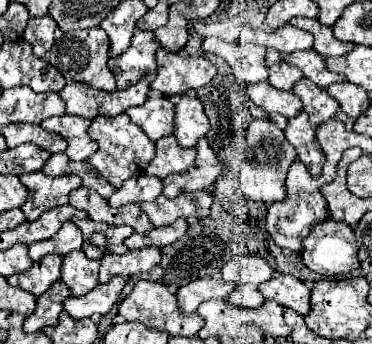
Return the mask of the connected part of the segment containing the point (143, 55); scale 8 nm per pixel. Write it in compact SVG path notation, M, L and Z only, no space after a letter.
M136 28L130 48L124 54L108 60L108 68L114 74L118 88L128 88L136 84L142 76L152 74L156 70L154 56L158 48L160 44L154 38L154 32Z

